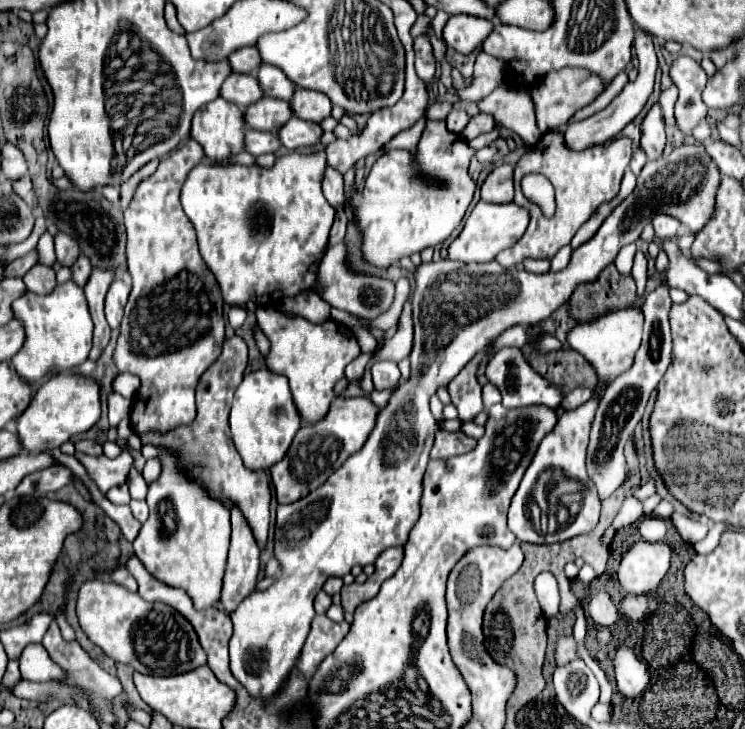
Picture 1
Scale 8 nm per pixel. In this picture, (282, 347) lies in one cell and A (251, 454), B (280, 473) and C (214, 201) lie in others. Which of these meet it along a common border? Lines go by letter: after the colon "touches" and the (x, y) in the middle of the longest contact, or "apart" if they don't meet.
A: touches (289, 391)
B: touches (325, 414)
C: touches (267, 304)

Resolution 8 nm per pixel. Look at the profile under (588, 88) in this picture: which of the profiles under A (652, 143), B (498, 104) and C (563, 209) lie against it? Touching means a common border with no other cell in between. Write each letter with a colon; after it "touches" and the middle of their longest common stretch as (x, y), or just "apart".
A: apart
B: touches (534, 113)
C: touches (551, 130)

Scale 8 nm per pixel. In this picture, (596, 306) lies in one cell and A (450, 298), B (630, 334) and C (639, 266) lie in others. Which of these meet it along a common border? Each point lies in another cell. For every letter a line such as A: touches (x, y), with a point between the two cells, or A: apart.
A: touches (582, 285)
B: touches (607, 313)
C: touches (635, 284)

